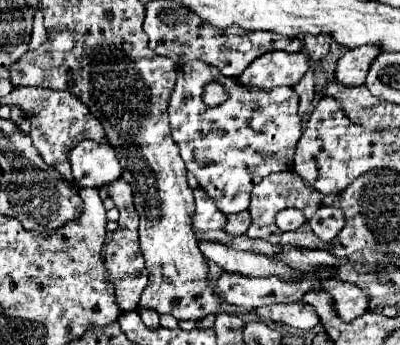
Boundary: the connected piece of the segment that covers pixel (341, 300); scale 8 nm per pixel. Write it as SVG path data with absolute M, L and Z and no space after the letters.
M334 278L323 282L321 291L333 298L337 316L343 322L355 320L357 316L365 314L369 308L367 294L353 283L342 282Z

